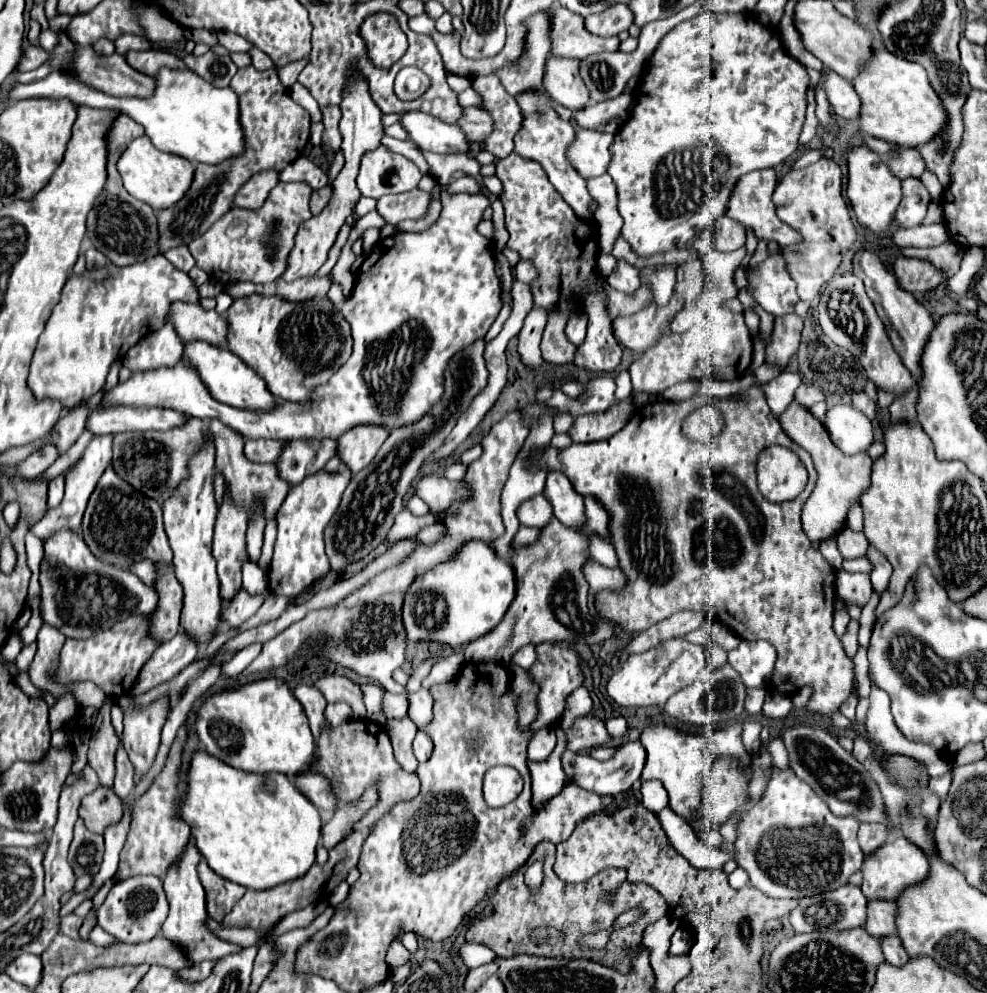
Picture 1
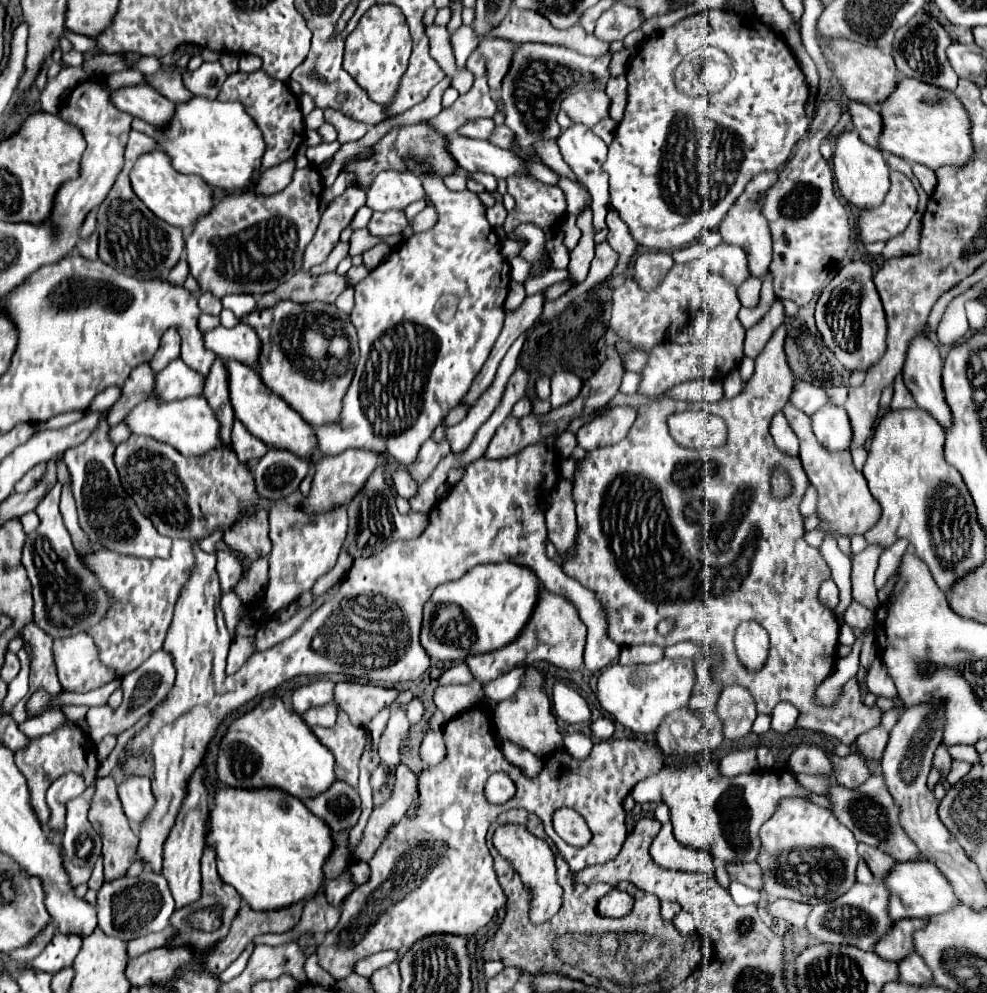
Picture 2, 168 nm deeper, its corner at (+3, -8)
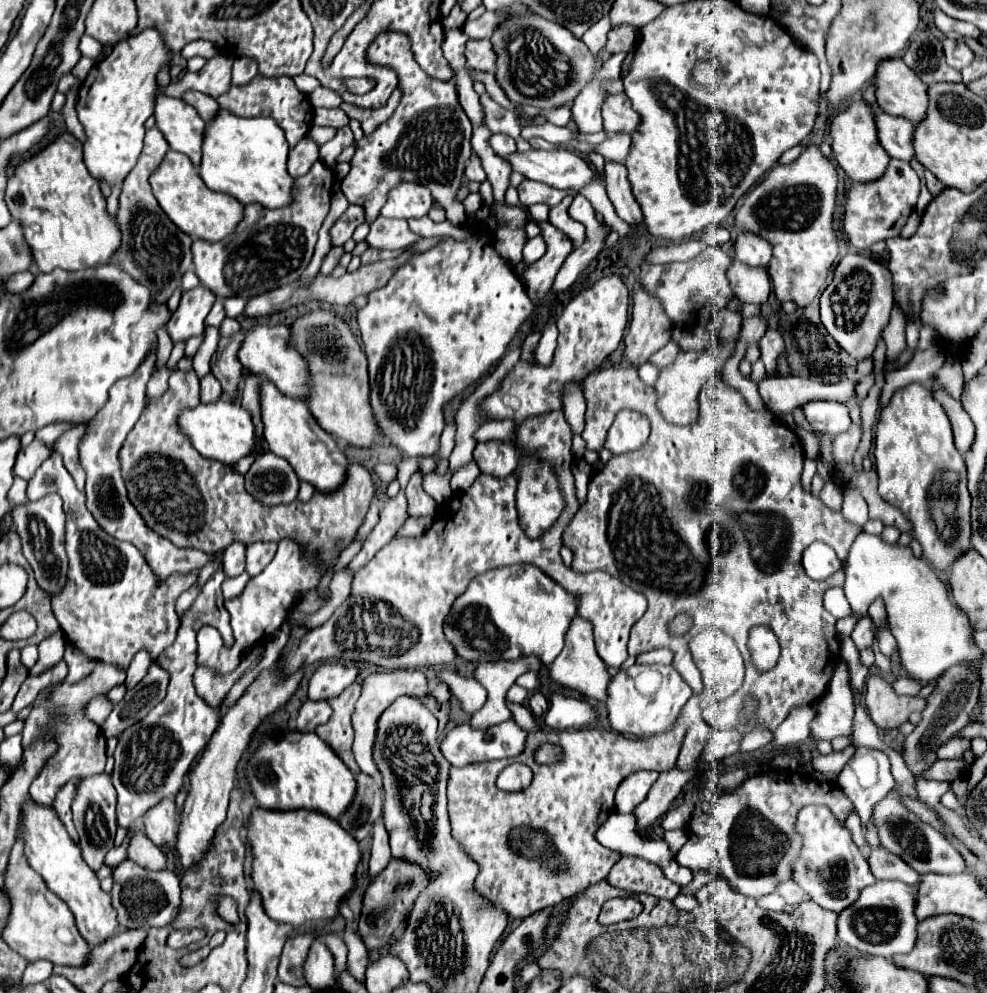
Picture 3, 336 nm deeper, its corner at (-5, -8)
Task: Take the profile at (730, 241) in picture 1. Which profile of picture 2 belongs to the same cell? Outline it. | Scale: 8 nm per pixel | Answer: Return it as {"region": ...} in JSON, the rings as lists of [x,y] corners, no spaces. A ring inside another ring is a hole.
{"region":[[[719,244],[717,248],[709,250],[705,254],[705,258],[707,258],[711,270],[721,274],[735,288],[739,288],[751,276],[749,268],[747,268],[745,252],[741,248],[737,248],[737,246]]]}

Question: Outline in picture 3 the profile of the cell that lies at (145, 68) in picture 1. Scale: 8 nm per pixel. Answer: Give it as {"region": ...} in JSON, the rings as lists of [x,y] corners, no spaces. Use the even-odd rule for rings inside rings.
{"region":[[[187,90],[181,98],[183,98],[187,104],[191,104],[191,106],[199,112],[199,116],[201,116],[205,122],[213,120],[215,112],[219,110],[219,104],[217,104],[211,96],[201,94],[201,92],[191,92],[191,90]]]}

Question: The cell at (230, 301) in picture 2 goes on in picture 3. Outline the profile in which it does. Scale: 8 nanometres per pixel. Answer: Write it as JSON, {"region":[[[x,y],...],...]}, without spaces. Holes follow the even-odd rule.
{"region":[[[227,298],[225,300],[225,312],[227,312],[227,316],[233,316],[233,318],[241,316],[243,310],[245,310],[245,302],[247,300],[243,300],[243,298]]]}

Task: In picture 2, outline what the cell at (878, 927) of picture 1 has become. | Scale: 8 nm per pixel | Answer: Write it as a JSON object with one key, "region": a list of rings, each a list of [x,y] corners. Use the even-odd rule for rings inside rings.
{"region":[[[905,918],[905,920],[895,922],[893,930],[881,942],[877,942],[873,952],[879,954],[885,960],[901,962],[903,958],[907,958],[909,954],[915,952],[915,948],[913,948],[913,932],[921,930],[927,922],[929,922],[929,918],[913,918],[913,920]]]}

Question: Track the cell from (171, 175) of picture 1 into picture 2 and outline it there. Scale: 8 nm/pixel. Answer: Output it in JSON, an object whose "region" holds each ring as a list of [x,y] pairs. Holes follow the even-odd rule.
{"region":[[[157,148],[145,156],[141,156],[131,172],[131,186],[135,194],[145,202],[145,206],[157,214],[161,220],[165,220],[171,226],[177,228],[191,228],[201,216],[209,214],[215,206],[215,192],[211,186],[205,186],[201,178],[177,174],[171,166],[171,158],[165,154],[165,150]]]}

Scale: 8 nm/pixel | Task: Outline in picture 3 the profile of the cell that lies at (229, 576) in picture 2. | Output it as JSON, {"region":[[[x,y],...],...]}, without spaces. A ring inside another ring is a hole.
{"region":[[[235,542],[223,552],[223,568],[229,578],[239,576],[245,570],[245,546],[241,542]]]}

